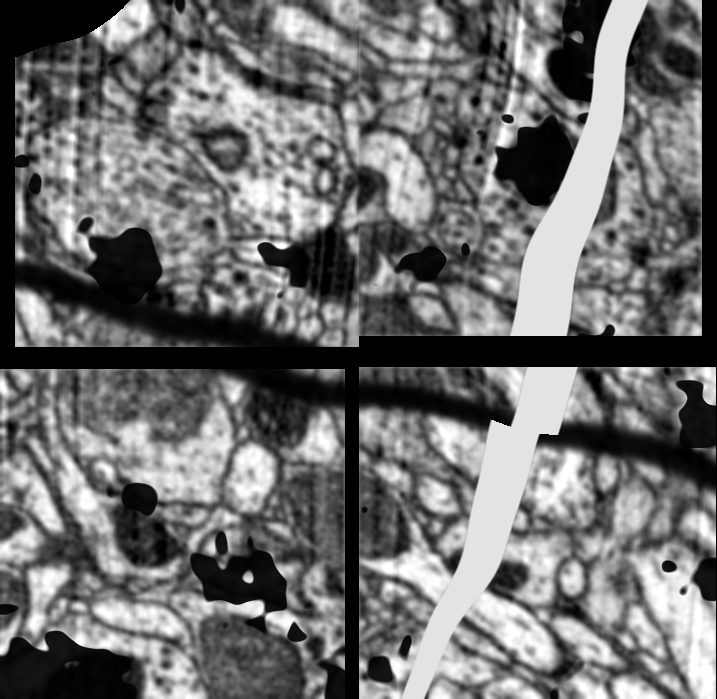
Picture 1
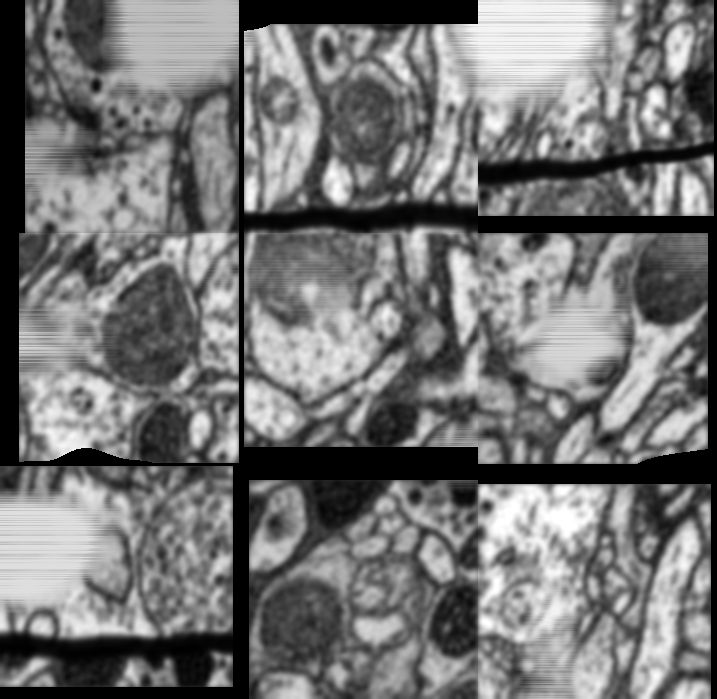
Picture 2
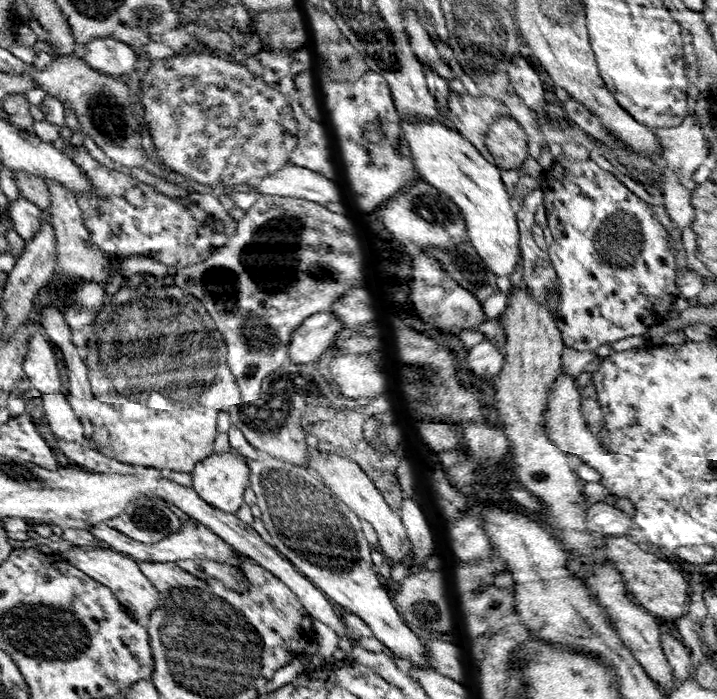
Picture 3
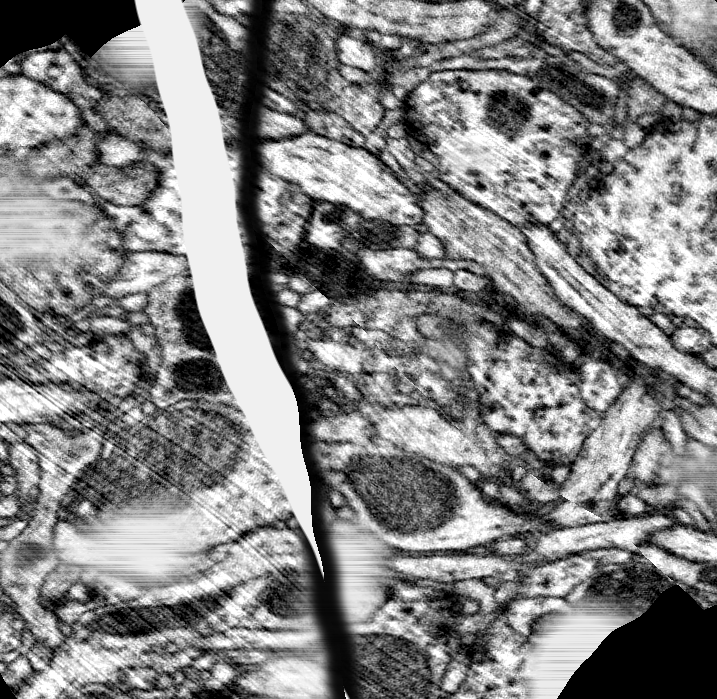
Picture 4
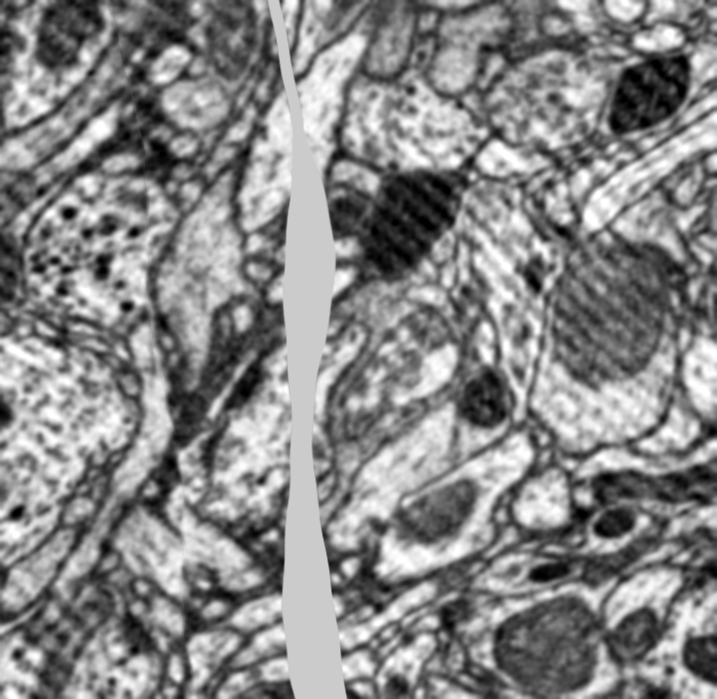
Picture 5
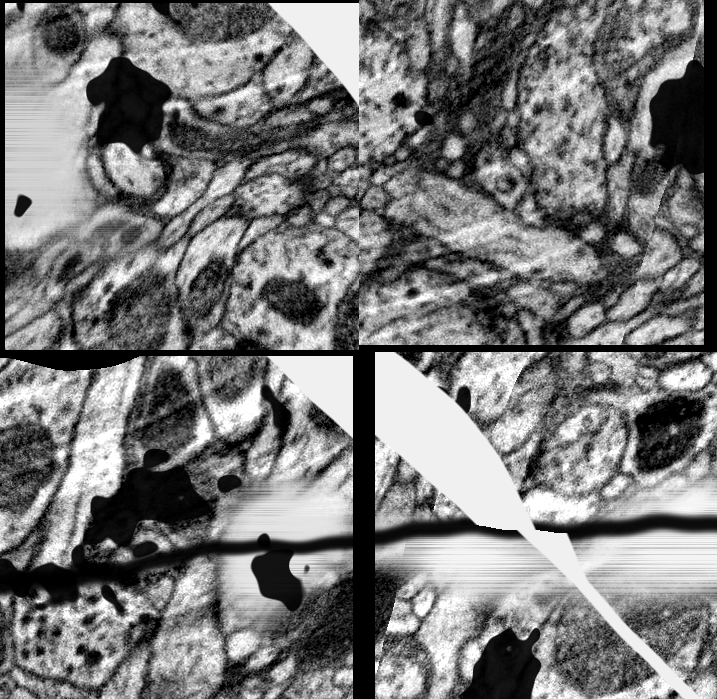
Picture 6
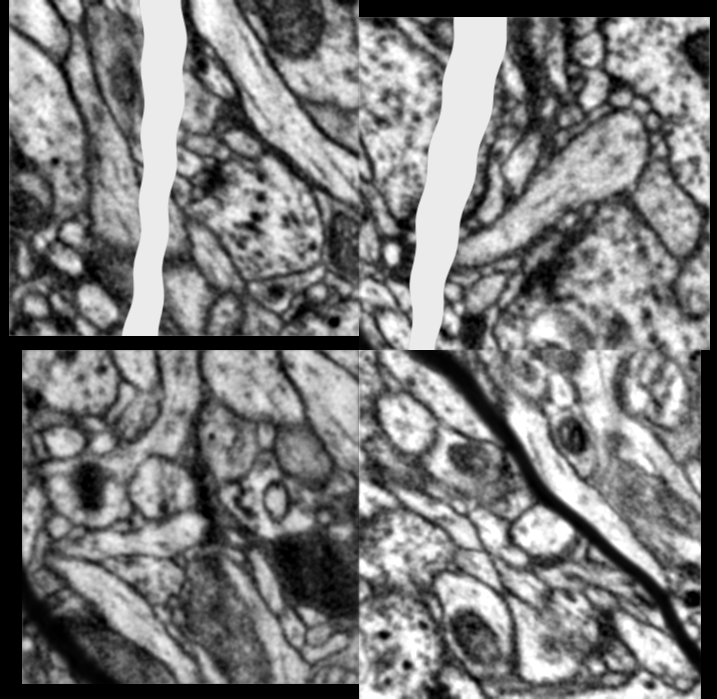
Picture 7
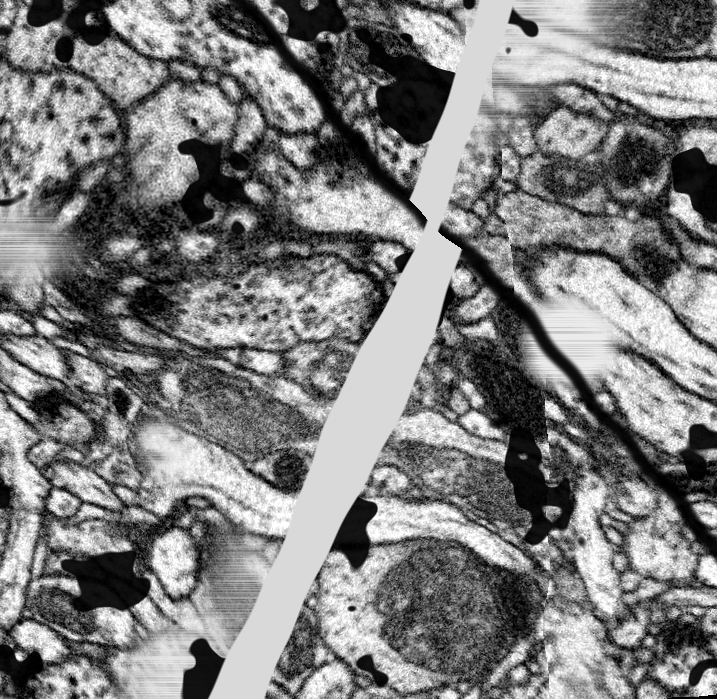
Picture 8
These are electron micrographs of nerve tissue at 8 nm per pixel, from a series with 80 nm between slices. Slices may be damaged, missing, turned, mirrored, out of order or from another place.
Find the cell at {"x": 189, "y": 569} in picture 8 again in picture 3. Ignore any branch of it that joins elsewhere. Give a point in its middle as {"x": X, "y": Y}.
{"x": 219, "y": 481}

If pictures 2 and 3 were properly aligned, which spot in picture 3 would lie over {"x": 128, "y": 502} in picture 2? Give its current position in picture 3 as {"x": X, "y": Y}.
{"x": 286, "y": 53}

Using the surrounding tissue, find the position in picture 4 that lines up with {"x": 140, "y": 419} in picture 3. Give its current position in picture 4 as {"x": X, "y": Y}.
{"x": 218, "y": 499}

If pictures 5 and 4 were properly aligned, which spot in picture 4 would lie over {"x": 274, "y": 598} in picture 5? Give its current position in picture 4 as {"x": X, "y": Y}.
{"x": 544, "y": 509}

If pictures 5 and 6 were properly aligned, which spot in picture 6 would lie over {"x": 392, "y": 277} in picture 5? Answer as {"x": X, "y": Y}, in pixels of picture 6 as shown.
{"x": 321, "y": 668}

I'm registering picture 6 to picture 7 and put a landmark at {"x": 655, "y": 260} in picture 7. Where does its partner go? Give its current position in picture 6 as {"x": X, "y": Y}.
{"x": 376, "y": 293}

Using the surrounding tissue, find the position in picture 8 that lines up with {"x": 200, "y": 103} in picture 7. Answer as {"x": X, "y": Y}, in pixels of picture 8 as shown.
{"x": 565, "y": 132}

